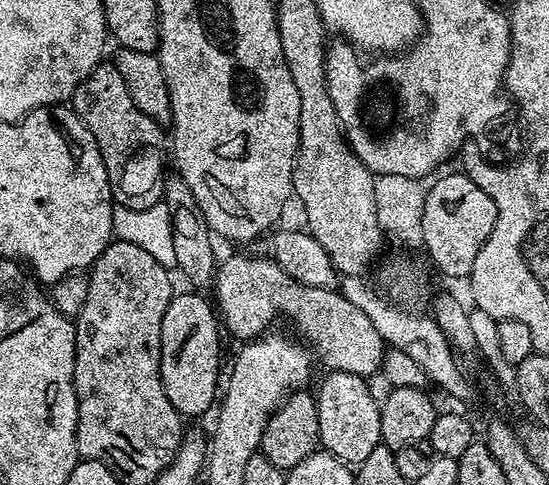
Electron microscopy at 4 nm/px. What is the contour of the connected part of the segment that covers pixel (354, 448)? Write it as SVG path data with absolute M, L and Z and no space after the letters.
M338 369L326 372L321 386L315 389L319 411L320 448L335 455L350 467L361 464L381 444L381 406L369 390L370 382L359 375Z

